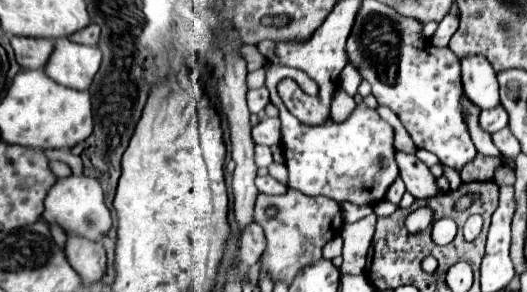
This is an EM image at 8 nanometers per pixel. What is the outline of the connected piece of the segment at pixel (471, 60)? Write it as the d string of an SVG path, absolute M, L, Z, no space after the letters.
M478 54L468 56L468 58L460 58L460 68L462 68L464 94L476 106L492 108L492 106L500 104L496 72L486 58L480 58Z

